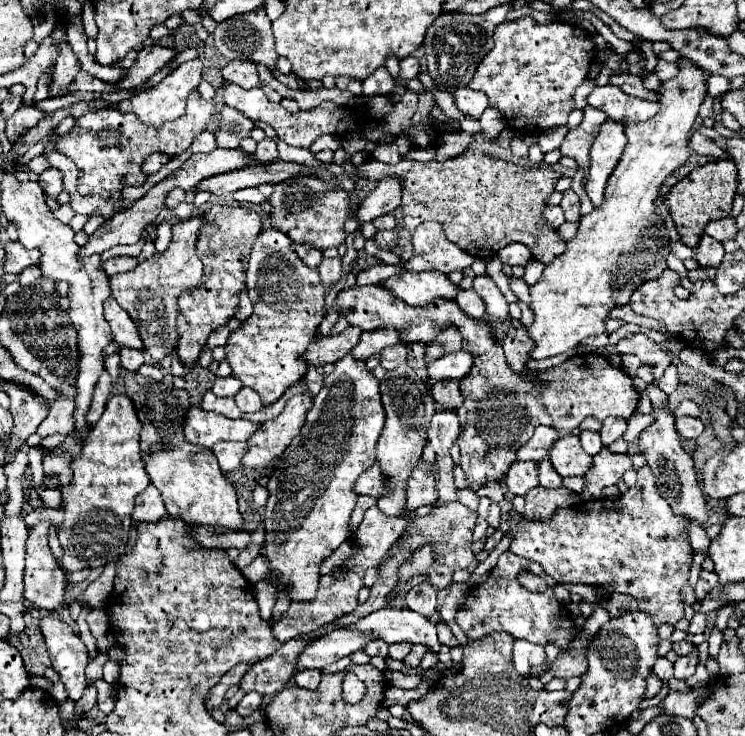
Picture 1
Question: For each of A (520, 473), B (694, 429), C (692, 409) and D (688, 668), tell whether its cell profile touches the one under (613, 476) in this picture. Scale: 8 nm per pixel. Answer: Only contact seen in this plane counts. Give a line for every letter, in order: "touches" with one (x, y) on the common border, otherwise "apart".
A: apart
B: apart
C: apart
D: apart

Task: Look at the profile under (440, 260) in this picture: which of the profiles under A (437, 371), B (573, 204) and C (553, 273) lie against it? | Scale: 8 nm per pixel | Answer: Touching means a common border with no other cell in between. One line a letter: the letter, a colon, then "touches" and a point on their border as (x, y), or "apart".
A: apart
B: apart
C: apart

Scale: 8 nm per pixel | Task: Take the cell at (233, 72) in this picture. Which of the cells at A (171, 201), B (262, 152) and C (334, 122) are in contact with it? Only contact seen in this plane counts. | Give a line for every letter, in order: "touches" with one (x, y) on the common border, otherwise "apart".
A: apart
B: apart
C: touches (239, 85)

